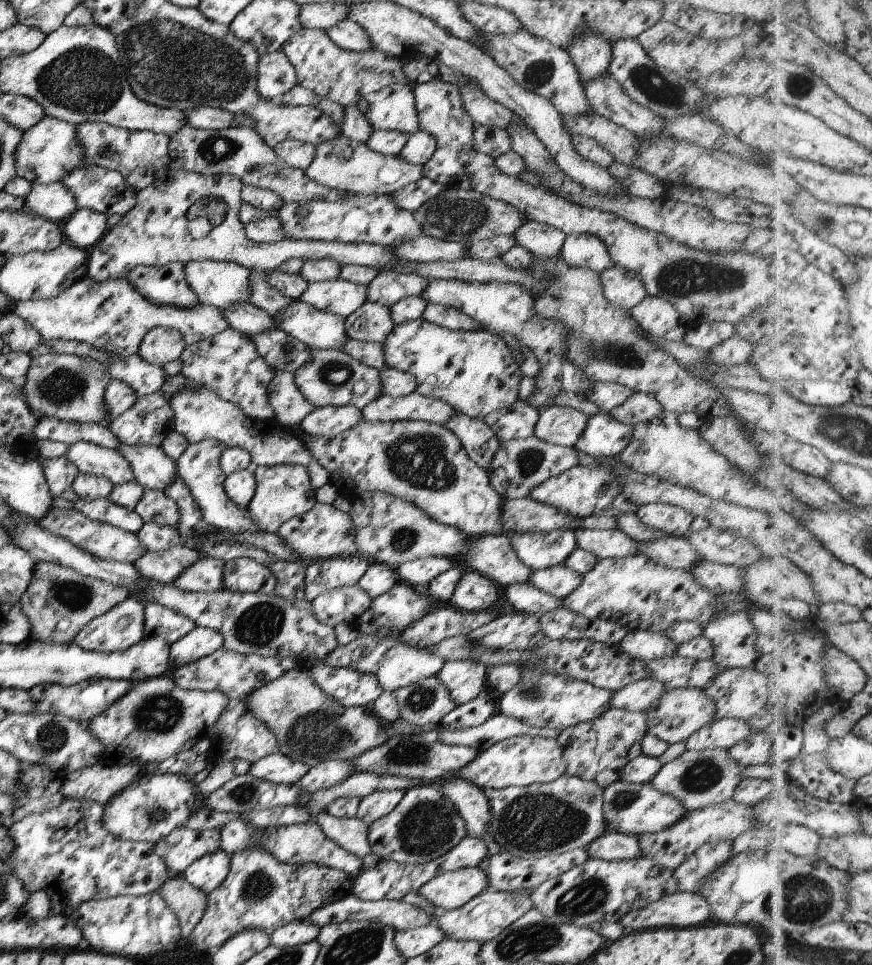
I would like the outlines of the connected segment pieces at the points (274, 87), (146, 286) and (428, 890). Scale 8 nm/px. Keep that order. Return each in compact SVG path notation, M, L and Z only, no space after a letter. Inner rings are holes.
M279 50L262 54L257 61L255 84L261 98L275 101L296 85L294 68Z
M180 262L158 267L137 265L124 278L145 300L154 305L190 309L199 302L187 284L183 265Z
M465 867L432 876L416 893L429 904L448 911L465 904L487 886L485 873L479 867Z

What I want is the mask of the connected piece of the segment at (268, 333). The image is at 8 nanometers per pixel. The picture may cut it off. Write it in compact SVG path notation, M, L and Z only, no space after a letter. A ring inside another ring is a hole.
M273 327L249 338L257 354L275 371L293 373L310 359L308 346L281 329Z

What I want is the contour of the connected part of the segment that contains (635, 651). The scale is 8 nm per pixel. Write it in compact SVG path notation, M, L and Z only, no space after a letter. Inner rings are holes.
M639 628L627 629L618 645L625 654L644 663L655 657L672 655L677 646L658 631L646 631Z

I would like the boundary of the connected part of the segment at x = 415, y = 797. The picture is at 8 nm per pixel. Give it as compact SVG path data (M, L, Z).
M438 782L415 783L404 791L401 800L389 814L366 827L370 851L377 855L379 860L391 859L409 864L423 864L439 858L465 835L463 819L458 815L456 806L443 796Z

